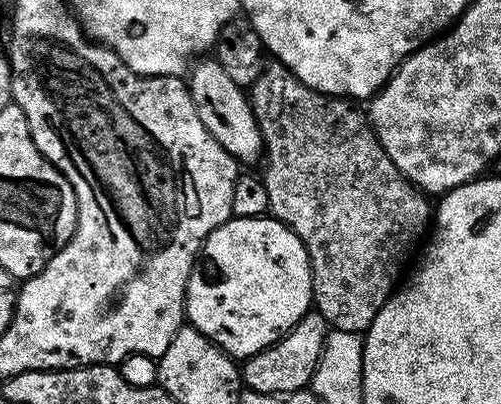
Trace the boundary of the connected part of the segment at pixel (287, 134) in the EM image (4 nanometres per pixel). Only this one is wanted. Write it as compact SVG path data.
M272 61L261 72L261 76L249 88L249 97L251 107L257 120L257 128L263 137L263 172L261 179L268 193L268 211L270 217L277 219L278 222L284 222L290 230L305 244L305 252L311 261L311 293L313 295L313 306L319 315L327 322L331 330L340 330L341 332L353 332L362 335L373 324L377 312L395 293L400 285L399 273L403 270L403 265L411 258L411 253L415 250L415 245L419 242L419 237L423 233L426 235L429 230L429 223L433 218L433 210L429 205L428 199L416 188L416 186L406 178L389 160L385 148L379 143L379 137L375 134L375 129L371 126L368 115L358 110L354 101L346 98L337 98L333 94L322 94L313 88L309 88L289 68L285 68L281 63Z

